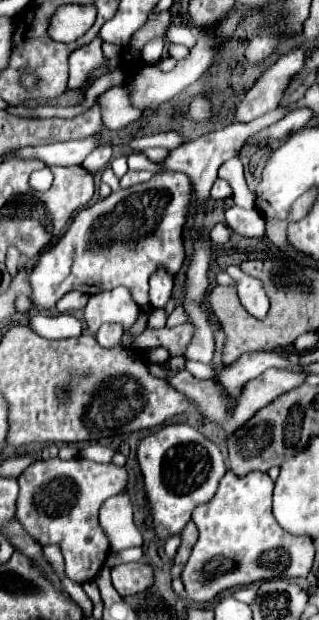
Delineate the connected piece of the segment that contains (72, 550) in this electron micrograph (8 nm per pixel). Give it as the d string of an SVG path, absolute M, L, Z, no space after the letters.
M60 458L36 460L18 476L20 494L16 500L16 520L20 524L24 524L26 532L30 532L32 538L38 538L38 542L42 546L48 546L48 544L60 546L62 556L64 556L66 576L70 580L74 580L76 584L84 584L98 576L98 572L106 560L106 554L110 550L108 538L104 536L104 532L98 524L98 510L106 498L116 496L126 490L126 480L128 480L126 468L120 468L114 464L98 464L98 462L90 462L90 460L82 460L82 458L80 460L78 458L74 458L74 460L60 460Z

